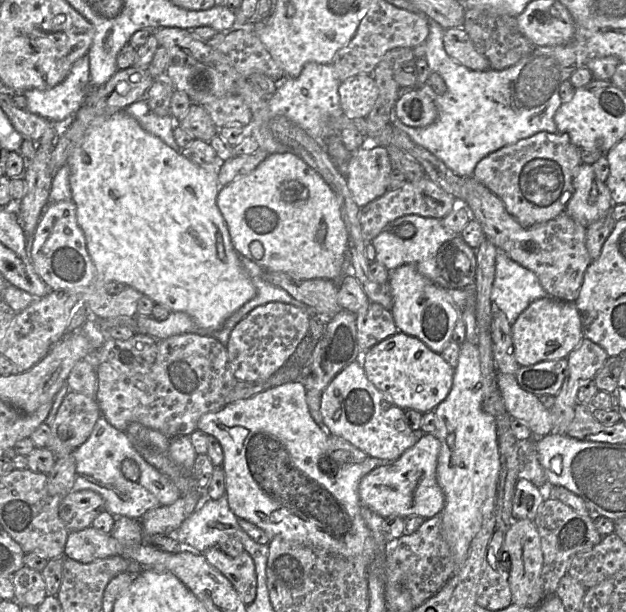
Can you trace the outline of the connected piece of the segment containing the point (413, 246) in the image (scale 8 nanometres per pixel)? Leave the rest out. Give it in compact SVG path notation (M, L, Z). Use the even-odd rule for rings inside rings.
M415 214L401 216L388 224L388 226L380 234L378 234L371 244L375 249L375 261L382 264L387 270L393 270L401 265L413 265L417 271L435 283L436 285L443 285L447 288L447 282L441 276L437 267L436 256L439 248L447 241L460 236L447 230L441 219L433 217L422 217ZM401 224L412 224L416 232L410 239L402 239L393 233L393 228Z

